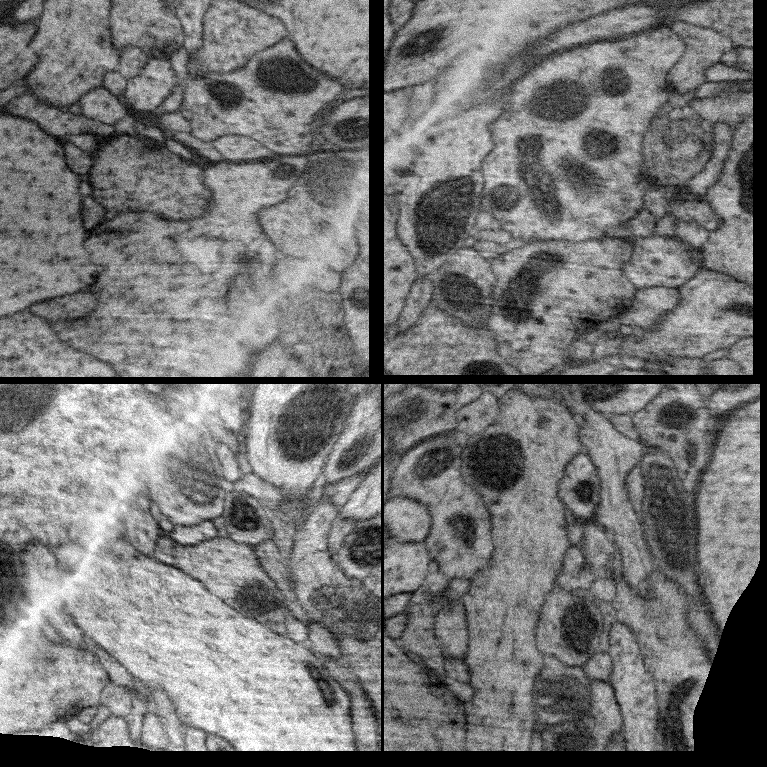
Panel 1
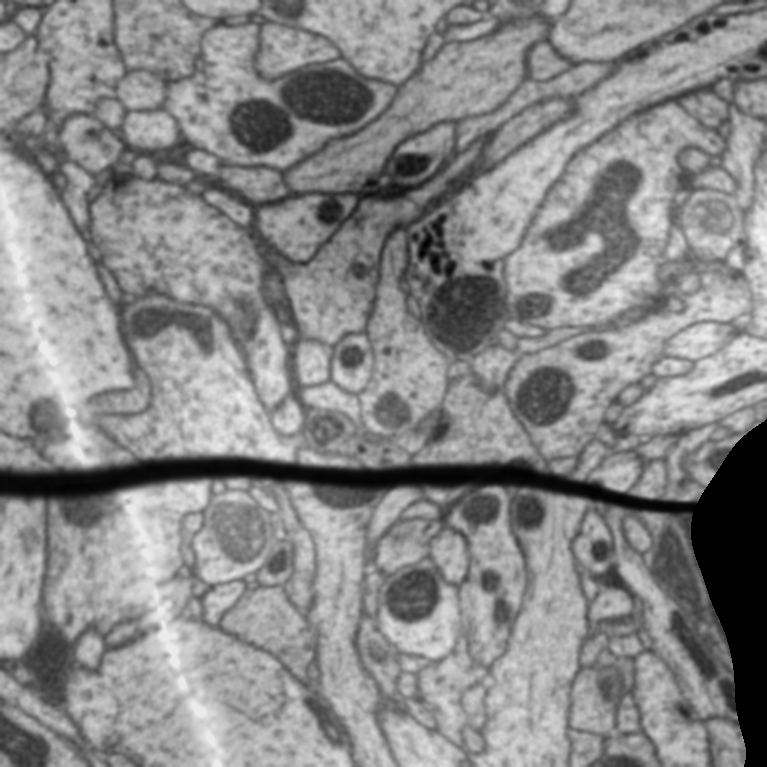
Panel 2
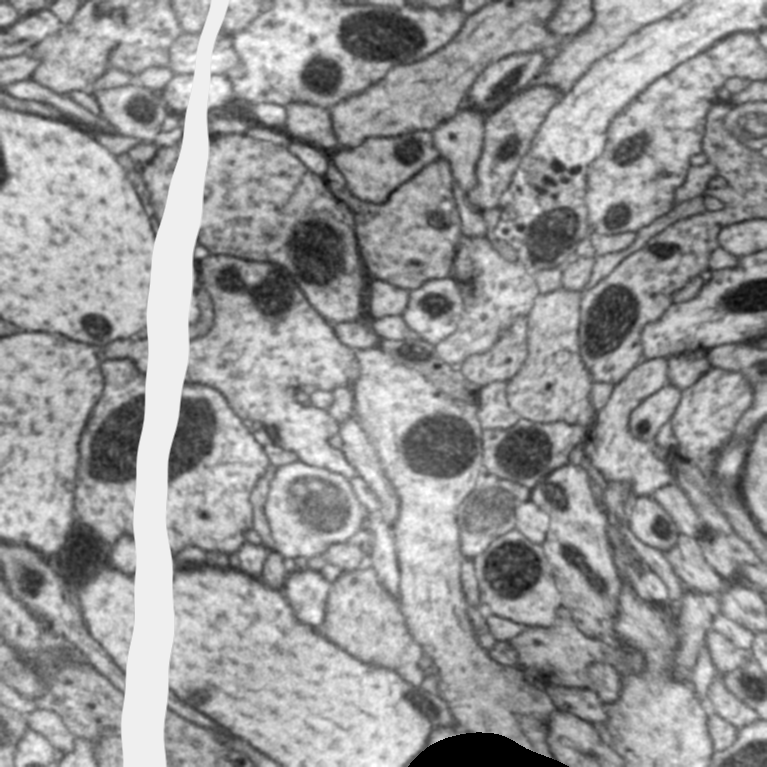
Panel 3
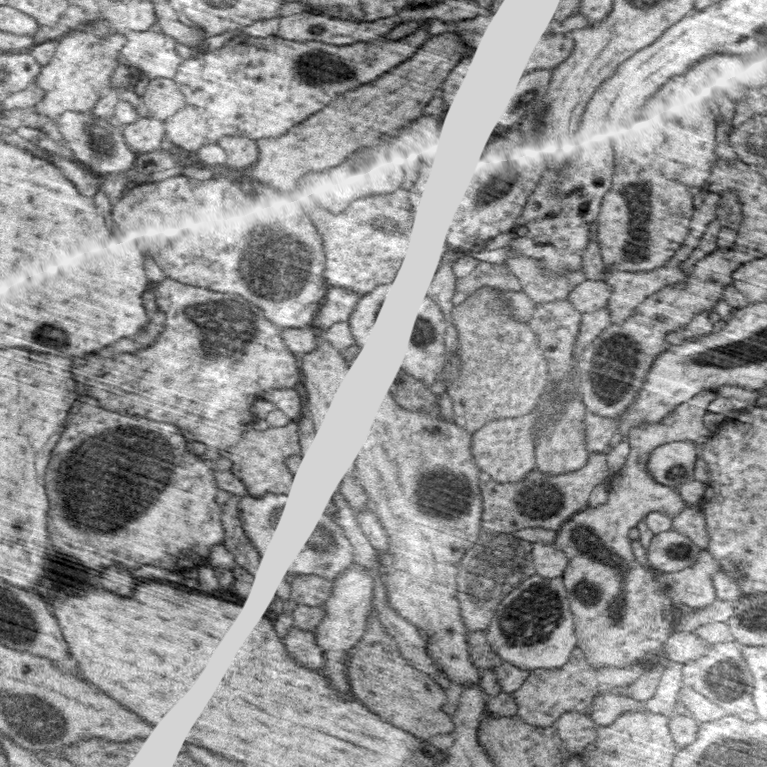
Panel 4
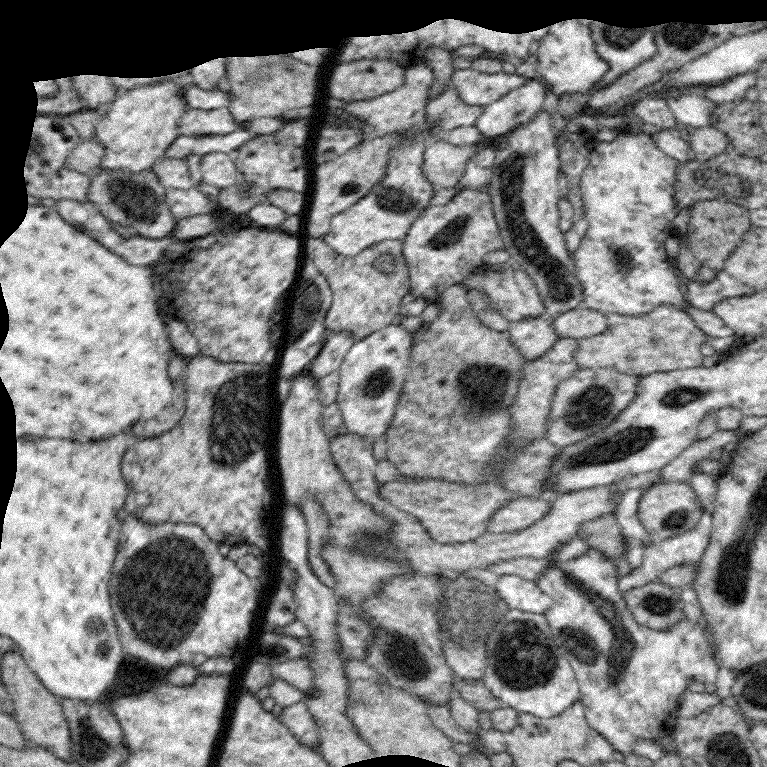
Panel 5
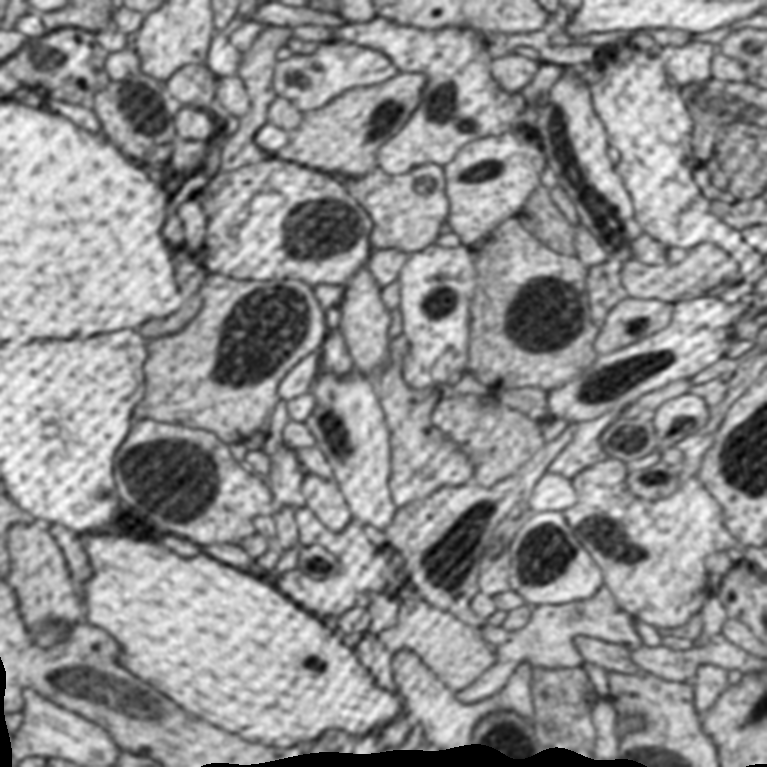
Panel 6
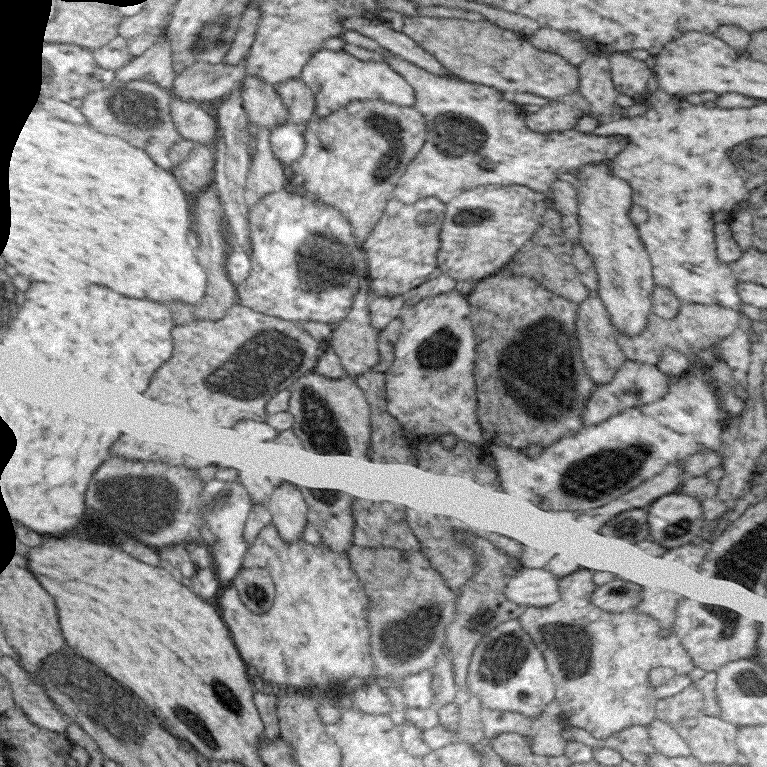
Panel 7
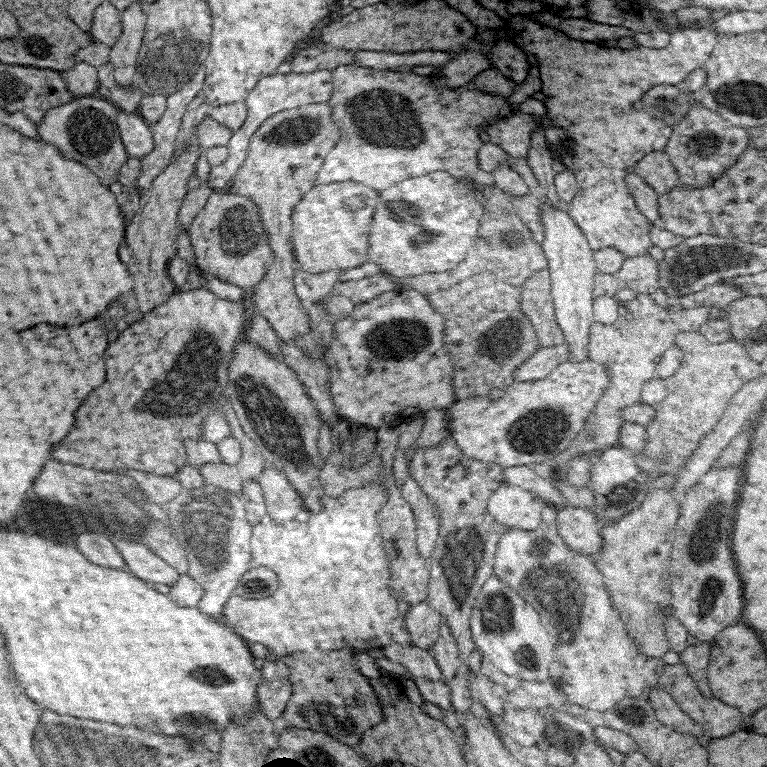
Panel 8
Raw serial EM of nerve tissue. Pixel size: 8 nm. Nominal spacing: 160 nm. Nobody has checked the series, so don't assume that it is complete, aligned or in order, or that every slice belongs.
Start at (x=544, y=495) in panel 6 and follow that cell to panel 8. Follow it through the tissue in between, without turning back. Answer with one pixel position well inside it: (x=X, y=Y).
(x=514, y=507)

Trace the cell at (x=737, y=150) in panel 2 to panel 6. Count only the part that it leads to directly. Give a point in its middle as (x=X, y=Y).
(x=645, y=119)

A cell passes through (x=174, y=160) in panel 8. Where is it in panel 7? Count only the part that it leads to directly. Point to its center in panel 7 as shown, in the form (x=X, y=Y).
(x=212, y=222)

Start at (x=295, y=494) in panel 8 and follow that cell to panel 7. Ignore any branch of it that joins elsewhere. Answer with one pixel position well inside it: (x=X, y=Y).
(x=289, y=510)

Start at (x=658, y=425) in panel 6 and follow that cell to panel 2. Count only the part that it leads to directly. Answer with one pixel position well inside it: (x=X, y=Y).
(x=614, y=477)

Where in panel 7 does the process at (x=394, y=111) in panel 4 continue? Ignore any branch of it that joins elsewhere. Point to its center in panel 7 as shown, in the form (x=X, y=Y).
(x=360, y=159)

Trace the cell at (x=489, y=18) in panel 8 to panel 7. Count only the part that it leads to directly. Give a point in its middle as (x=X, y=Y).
(x=547, y=40)

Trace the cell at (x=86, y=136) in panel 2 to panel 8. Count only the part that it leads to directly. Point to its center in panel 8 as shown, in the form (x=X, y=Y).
(x=86, y=129)

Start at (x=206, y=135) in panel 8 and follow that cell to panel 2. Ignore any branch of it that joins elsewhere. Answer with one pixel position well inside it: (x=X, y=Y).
(x=143, y=89)

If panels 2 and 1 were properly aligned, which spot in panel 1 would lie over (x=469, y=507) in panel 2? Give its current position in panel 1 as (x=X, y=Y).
(x=422, y=463)

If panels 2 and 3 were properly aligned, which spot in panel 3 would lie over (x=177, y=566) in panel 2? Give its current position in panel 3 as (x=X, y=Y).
(x=255, y=538)

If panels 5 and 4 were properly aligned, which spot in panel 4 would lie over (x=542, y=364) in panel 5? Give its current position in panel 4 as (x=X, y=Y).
(x=570, y=330)

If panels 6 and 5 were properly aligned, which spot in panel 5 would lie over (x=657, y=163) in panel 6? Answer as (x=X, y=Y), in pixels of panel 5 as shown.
(x=621, y=229)

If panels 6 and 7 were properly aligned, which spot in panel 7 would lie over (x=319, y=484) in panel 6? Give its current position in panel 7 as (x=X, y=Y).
(x=288, y=509)

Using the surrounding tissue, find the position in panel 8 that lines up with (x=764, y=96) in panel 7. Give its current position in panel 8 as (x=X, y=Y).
(x=673, y=44)

